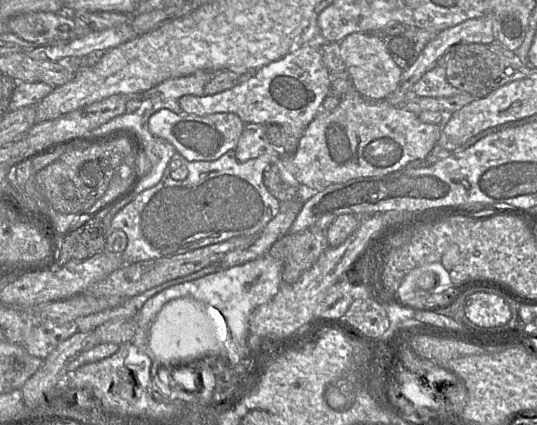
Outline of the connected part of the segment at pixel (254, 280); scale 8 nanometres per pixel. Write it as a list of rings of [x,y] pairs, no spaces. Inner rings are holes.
[[[265,254],[261,257],[258,257],[256,259],[250,260],[244,264],[236,265],[236,266],[230,267],[225,270],[210,273],[210,274],[207,274],[203,277],[200,277],[200,278],[192,280],[192,281],[186,281],[186,282],[182,282],[179,284],[172,285],[170,287],[167,287],[167,288],[161,290],[160,292],[158,292],[157,294],[155,294],[154,296],[152,296],[150,299],[148,299],[145,302],[145,304],[143,305],[143,307],[141,308],[140,312],[138,313],[138,315],[136,317],[136,331],[135,331],[135,335],[133,337],[132,343],[146,353],[146,347],[149,346],[149,329],[150,329],[152,322],[153,322],[155,316],[157,315],[157,313],[162,309],[162,307],[164,307],[167,303],[169,303],[172,300],[179,299],[179,298],[191,298],[191,299],[194,299],[195,301],[201,303],[201,305],[203,305],[204,307],[206,307],[208,309],[208,314],[210,314],[210,321],[212,324],[212,329],[215,332],[215,336],[217,337],[218,342],[222,342],[224,344],[224,356],[225,356],[225,341],[227,340],[227,335],[228,335],[229,329],[230,329],[230,335],[231,335],[232,341],[240,343],[240,345],[242,347],[247,347],[250,315],[258,306],[271,300],[278,292],[280,286],[281,286],[280,265],[278,265],[277,261],[273,257],[271,257],[270,255],[267,255],[267,254]]]

